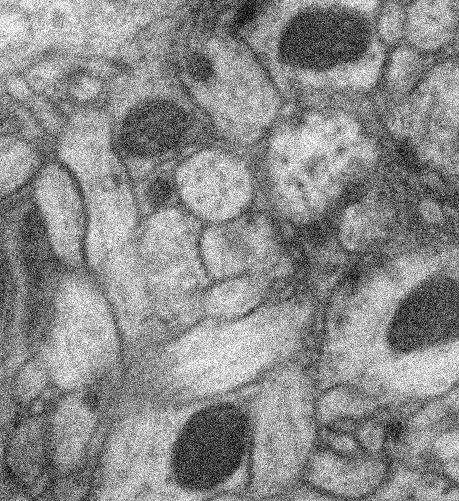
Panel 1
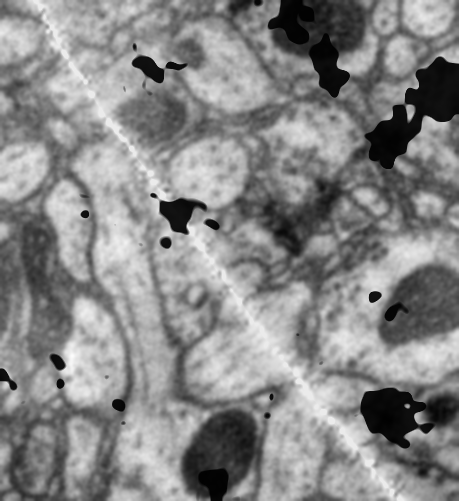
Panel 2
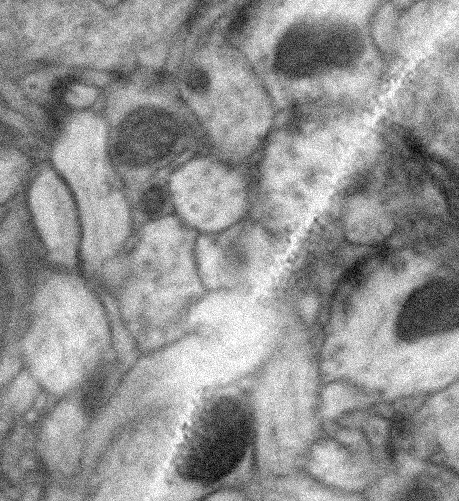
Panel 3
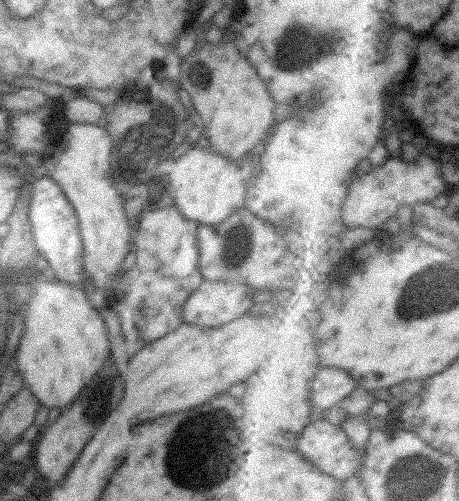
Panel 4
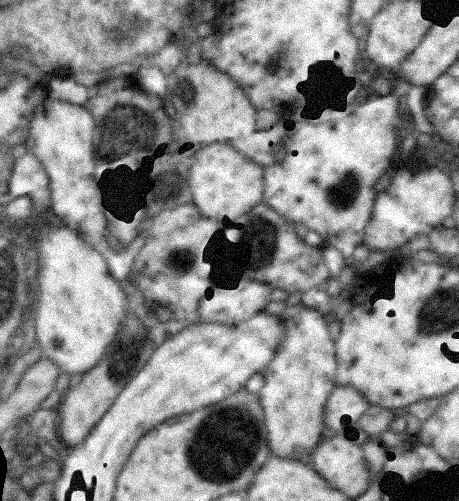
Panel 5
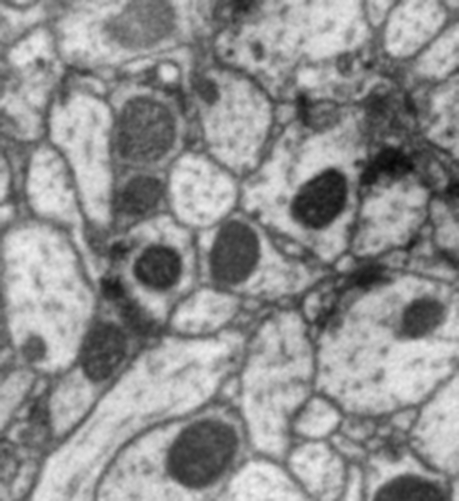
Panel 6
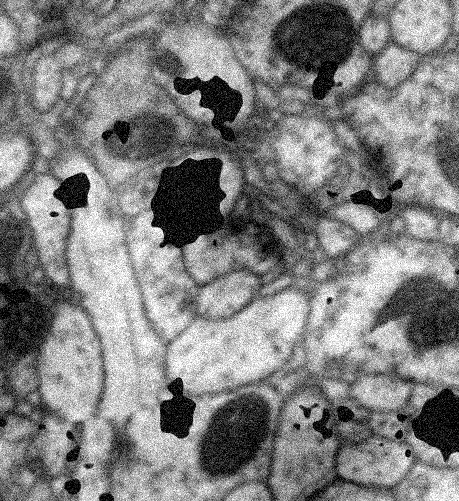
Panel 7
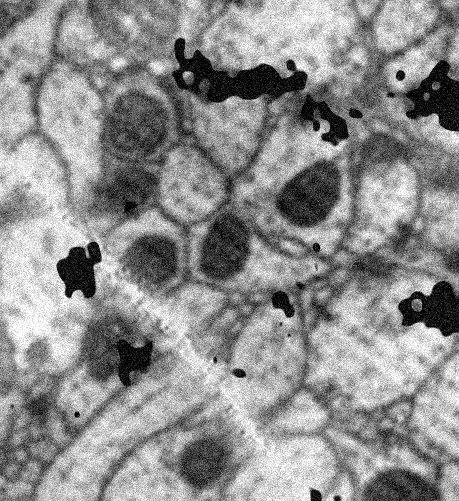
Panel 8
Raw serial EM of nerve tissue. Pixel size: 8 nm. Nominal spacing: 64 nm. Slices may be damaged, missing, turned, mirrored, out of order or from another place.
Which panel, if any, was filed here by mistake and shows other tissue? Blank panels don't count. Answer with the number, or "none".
none

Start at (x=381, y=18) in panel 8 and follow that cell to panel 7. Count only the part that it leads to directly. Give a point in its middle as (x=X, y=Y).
(x=423, y=22)

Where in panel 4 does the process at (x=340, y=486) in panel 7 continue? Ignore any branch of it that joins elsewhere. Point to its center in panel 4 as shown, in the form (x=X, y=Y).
(x=288, y=497)

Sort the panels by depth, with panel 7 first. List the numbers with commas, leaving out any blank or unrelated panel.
7, 2, 1, 3, 4, 5, 6, 8

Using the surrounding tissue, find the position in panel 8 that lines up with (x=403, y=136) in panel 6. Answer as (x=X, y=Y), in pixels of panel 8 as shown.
(x=397, y=130)

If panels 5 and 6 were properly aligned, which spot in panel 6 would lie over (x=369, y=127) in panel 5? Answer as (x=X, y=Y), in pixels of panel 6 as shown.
(x=349, y=134)

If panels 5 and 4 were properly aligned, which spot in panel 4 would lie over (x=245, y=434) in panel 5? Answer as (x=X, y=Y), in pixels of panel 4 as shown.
(x=224, y=440)

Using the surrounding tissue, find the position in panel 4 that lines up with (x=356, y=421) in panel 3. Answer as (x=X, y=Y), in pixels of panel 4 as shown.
(x=354, y=404)

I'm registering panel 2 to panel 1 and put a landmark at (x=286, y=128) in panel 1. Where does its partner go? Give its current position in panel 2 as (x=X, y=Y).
(x=279, y=118)

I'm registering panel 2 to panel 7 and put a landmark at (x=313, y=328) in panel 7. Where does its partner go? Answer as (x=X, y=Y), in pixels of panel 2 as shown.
(x=325, y=312)

